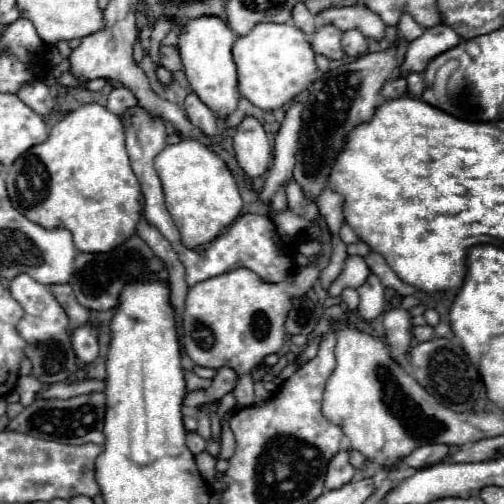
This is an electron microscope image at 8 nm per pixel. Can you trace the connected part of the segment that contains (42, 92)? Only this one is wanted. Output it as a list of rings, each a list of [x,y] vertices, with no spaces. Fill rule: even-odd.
[[[33,81],[33,83],[25,83],[21,87],[21,91],[17,93],[17,97],[29,105],[35,113],[39,115],[51,115],[53,113],[53,105],[55,99],[51,97],[47,85],[43,81]]]

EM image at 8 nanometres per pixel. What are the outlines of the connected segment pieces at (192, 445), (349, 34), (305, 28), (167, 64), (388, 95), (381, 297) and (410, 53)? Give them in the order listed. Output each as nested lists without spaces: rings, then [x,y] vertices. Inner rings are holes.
[[[187,433],[187,447],[191,449],[193,455],[197,455],[197,453],[207,449],[207,441],[201,435],[197,435],[197,433]]]
[[[345,31],[343,33],[343,51],[349,59],[357,59],[367,53],[367,39],[359,31]]]
[[[297,3],[293,7],[293,25],[299,27],[305,35],[313,35],[317,31],[317,17],[307,9],[305,3]]]
[[[161,47],[161,57],[159,57],[161,65],[169,71],[177,71],[181,69],[181,59],[179,59],[179,51],[177,47]]]
[[[403,77],[389,79],[389,81],[383,85],[383,89],[381,89],[381,95],[383,95],[385,99],[397,99],[397,97],[401,97],[401,95],[405,95],[405,93],[407,93],[407,83],[405,83]]]
[[[369,275],[367,281],[357,289],[359,293],[359,315],[365,321],[373,321],[385,309],[385,287],[377,279],[377,275]]]
[[[437,25],[427,29],[419,39],[409,43],[405,63],[401,67],[401,75],[409,71],[421,73],[433,57],[457,47],[459,43],[461,43],[461,37],[447,25]]]

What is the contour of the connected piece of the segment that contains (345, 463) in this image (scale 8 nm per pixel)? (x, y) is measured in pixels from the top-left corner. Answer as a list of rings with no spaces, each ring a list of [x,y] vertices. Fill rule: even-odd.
[[[339,451],[327,467],[327,479],[325,479],[325,487],[327,489],[339,489],[347,483],[351,483],[355,475],[355,467],[351,467],[349,463],[349,451]]]

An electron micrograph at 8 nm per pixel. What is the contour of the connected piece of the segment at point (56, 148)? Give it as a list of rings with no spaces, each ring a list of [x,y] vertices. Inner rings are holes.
[[[97,103],[81,105],[55,123],[45,143],[31,147],[11,165],[5,181],[9,199],[17,211],[45,229],[69,229],[81,253],[109,253],[135,233],[141,211],[141,189],[125,149],[125,127],[117,115]]]

